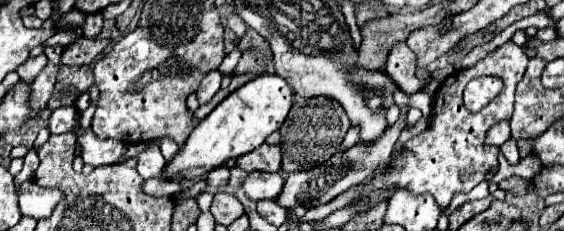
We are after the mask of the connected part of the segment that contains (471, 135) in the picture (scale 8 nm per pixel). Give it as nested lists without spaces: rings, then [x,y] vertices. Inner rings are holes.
[[[510,40],[502,48],[490,52],[476,66],[472,66],[468,70],[458,70],[452,76],[448,76],[434,94],[430,126],[422,134],[412,136],[410,140],[400,144],[398,156],[392,156],[390,164],[384,170],[380,170],[380,174],[360,190],[360,194],[356,196],[354,202],[362,202],[362,200],[370,198],[374,190],[386,192],[392,188],[394,190],[406,188],[414,196],[430,194],[436,200],[438,208],[446,210],[450,206],[454,194],[458,194],[458,192],[468,194],[476,184],[480,184],[484,180],[486,172],[490,172],[492,168],[498,166],[496,156],[499,154],[499,147],[486,144],[484,136],[496,122],[510,118],[510,114],[514,110],[516,86],[522,80],[526,66],[528,66],[528,58],[526,58],[524,50]],[[478,76],[498,76],[504,82],[512,82],[512,86],[506,84],[502,88],[502,92],[498,94],[498,98],[494,98],[494,102],[490,102],[490,106],[484,106],[476,114],[470,114],[462,102],[462,92],[464,92],[466,84]]]

